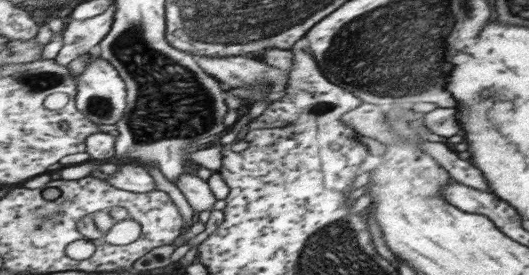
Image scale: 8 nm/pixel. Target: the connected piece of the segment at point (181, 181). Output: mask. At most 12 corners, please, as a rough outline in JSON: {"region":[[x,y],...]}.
{"region":[[185,170],[176,181],[195,213],[221,206],[209,183]]}

